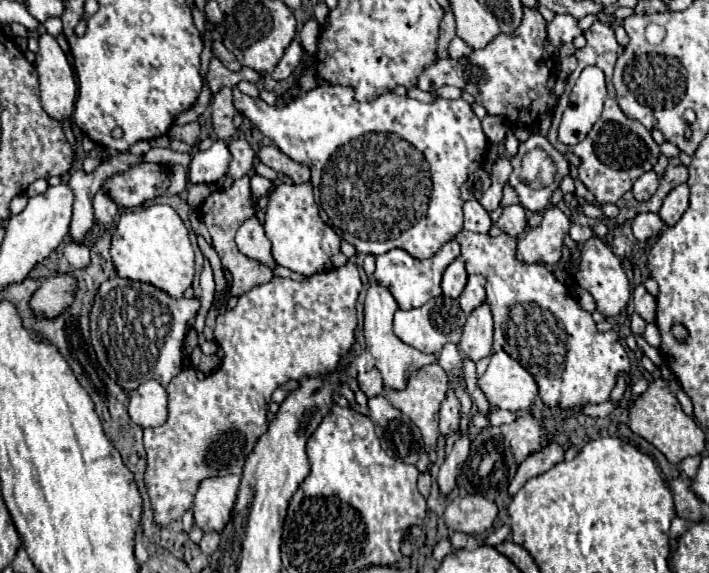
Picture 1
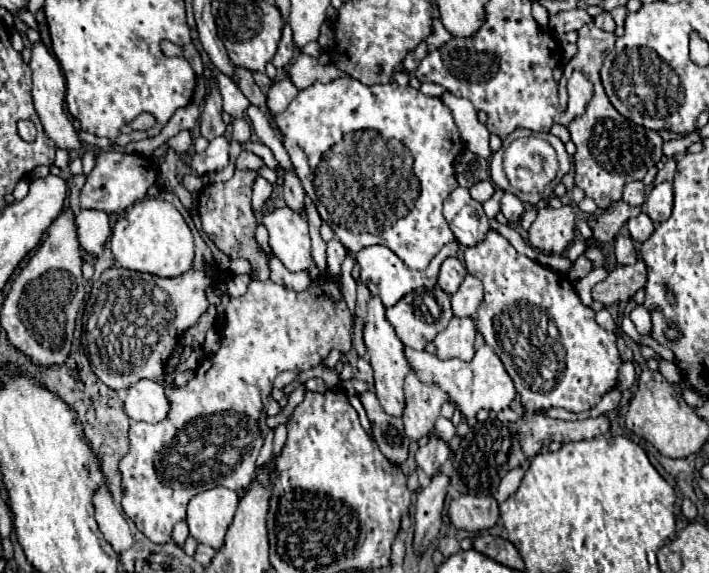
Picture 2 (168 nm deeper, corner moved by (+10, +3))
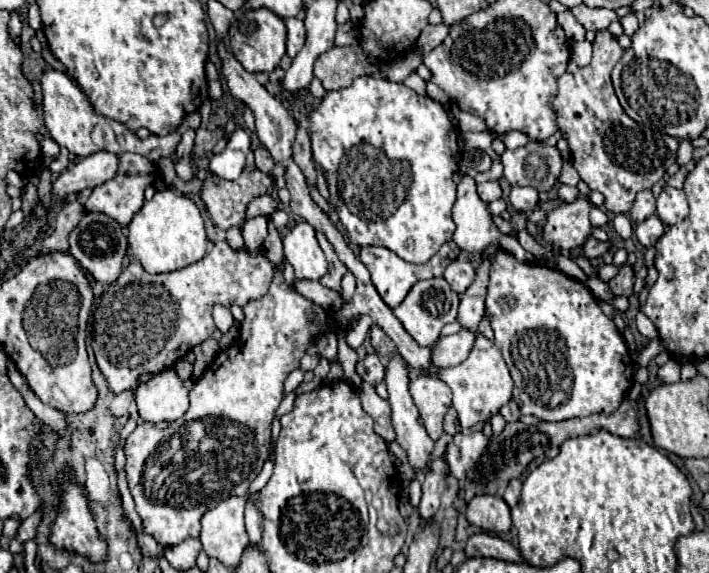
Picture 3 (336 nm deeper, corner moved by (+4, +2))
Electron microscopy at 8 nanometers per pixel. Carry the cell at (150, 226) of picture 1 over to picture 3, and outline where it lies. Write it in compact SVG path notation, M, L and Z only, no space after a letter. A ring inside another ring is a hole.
M172 188L156 192L150 202L146 202L128 226L128 246L132 256L150 274L174 272L190 266L204 258L208 250L208 238L204 228L204 218L200 208L184 194Z

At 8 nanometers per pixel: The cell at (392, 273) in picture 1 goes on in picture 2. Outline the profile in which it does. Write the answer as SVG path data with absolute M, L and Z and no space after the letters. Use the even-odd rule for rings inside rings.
M456 239L450 241L450 243L446 243L442 247L442 251L430 261L430 265L424 271L412 271L412 269L408 269L406 263L402 259L398 259L398 255L394 251L382 247L382 245L374 245L374 247L366 247L366 249L358 251L356 253L356 261L360 265L360 279L366 283L366 287L370 289L370 293L378 295L382 299L384 307L392 307L392 305L396 305L410 291L416 291L420 287L432 289L436 285L442 261L448 259L448 257L454 257L458 253L458 249L460 249L460 245L458 245Z

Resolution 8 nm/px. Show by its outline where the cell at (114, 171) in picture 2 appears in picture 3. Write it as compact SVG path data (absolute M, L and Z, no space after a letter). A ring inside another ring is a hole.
M130 152L120 154L120 170L118 170L116 178L112 178L112 182L106 182L104 186L96 186L84 206L88 212L106 214L106 216L114 218L120 226L128 226L132 222L132 216L144 204L144 190L150 184L154 184L154 180L156 180L156 168L152 162L148 162L140 154L130 154Z

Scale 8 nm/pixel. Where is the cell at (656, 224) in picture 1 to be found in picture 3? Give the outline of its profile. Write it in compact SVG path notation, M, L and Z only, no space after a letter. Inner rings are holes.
M658 216L646 218L644 222L640 222L640 224L636 226L638 242L640 242L642 246L646 246L646 248L654 246L662 234L664 234L664 222L662 222Z

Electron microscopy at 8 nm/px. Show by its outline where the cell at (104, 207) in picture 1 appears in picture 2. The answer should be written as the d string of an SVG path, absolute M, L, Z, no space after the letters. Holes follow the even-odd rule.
M82 209L76 217L76 229L82 249L86 249L92 255L102 253L104 243L112 233L108 225L108 215L98 209Z

